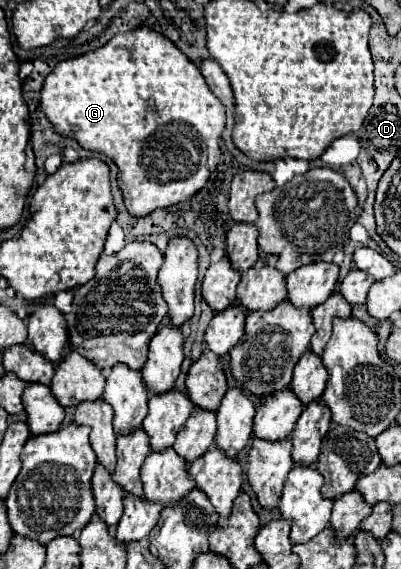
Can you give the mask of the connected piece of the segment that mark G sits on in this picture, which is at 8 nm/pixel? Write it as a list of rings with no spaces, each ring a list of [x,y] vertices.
[[[146,26],[136,28],[132,32],[118,34],[106,46],[102,46],[98,50],[92,50],[88,54],[82,54],[82,56],[76,56],[76,58],[70,58],[70,60],[60,62],[46,76],[46,82],[44,82],[44,88],[42,88],[42,94],[40,94],[40,108],[46,114],[46,118],[50,120],[52,128],[60,136],[66,136],[66,138],[76,140],[84,150],[100,152],[100,154],[108,156],[118,166],[118,174],[116,174],[118,188],[122,192],[124,206],[126,206],[126,210],[132,216],[146,216],[146,214],[150,214],[150,212],[154,212],[158,208],[168,208],[168,206],[174,206],[178,202],[190,200],[198,190],[202,190],[206,186],[206,182],[210,180],[210,174],[216,170],[216,164],[220,160],[220,132],[226,126],[226,110],[224,110],[224,106],[208,90],[208,84],[204,82],[204,76],[200,74],[200,68],[194,62],[190,62],[166,36],[154,32],[154,30],[146,28]]]

